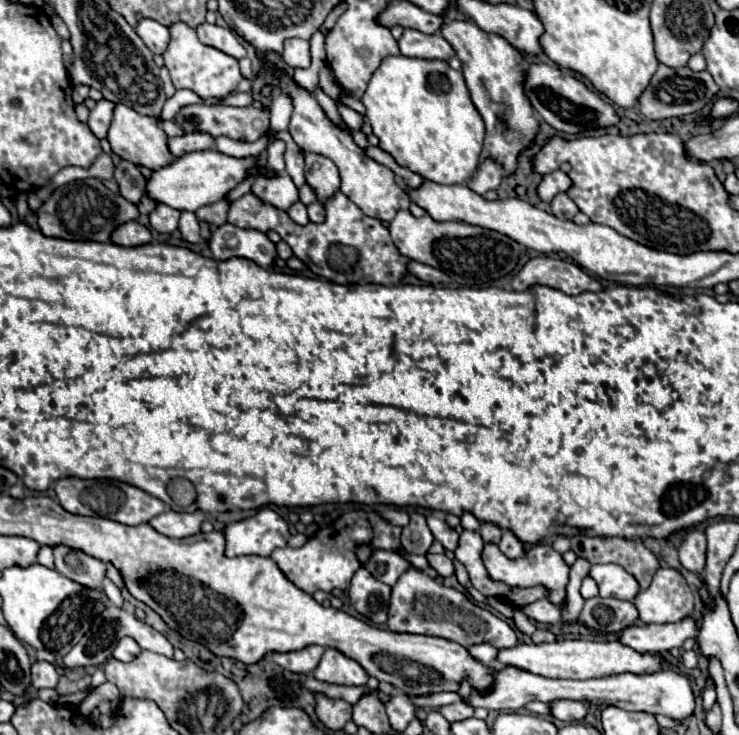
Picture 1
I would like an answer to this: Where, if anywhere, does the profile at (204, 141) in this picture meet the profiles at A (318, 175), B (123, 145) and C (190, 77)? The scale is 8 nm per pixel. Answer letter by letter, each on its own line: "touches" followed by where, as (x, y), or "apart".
A: apart
B: touches (169, 149)
C: apart

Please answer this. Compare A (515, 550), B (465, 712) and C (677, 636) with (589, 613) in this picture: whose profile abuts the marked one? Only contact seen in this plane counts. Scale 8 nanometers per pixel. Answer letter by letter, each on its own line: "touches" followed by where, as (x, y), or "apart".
A: apart
B: apart
C: touches (625, 629)

